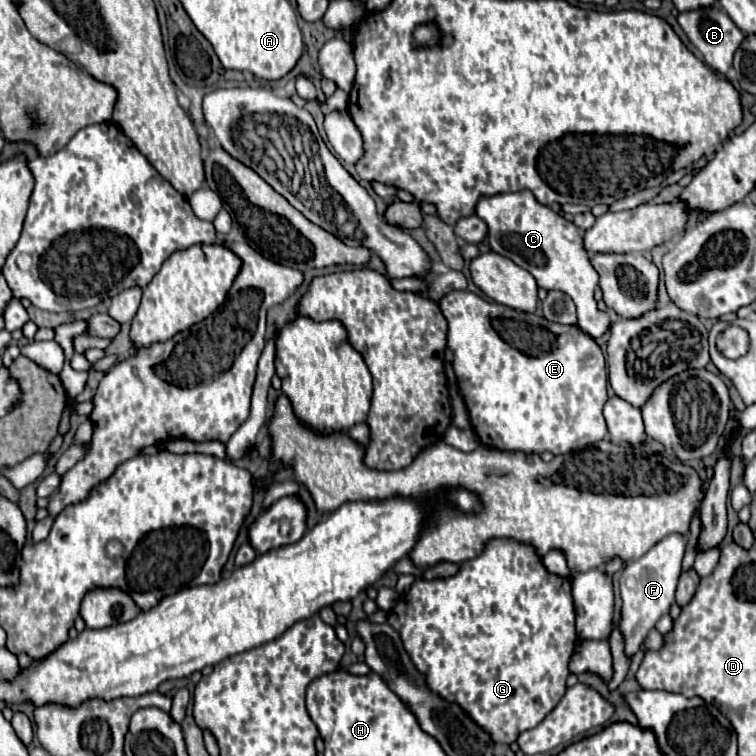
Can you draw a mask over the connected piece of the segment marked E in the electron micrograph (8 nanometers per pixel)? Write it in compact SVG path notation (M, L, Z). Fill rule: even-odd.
M452 291L450 295L446 295L440 301L440 309L448 321L448 345L454 351L452 365L454 365L454 371L458 377L458 387L464 397L466 409L470 413L470 423L472 423L480 443L484 443L486 447L502 449L502 451L522 451L522 453L538 453L538 455L542 455L544 451L550 451L554 455L564 455L570 451L584 449L586 445L592 445L596 441L602 441L608 435L608 429L606 429L606 423L602 417L602 407L604 407L604 401L608 399L608 391L606 391L608 375L606 375L604 355L602 355L598 343L592 337L588 337L578 325L554 323L554 321L548 321L534 313L524 313L524 311L516 311L516 309L510 309L500 303L486 301L470 291Z

